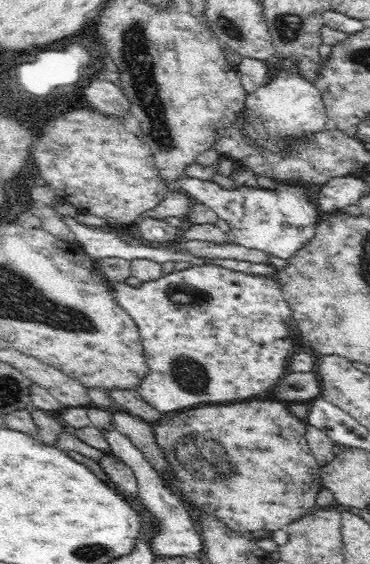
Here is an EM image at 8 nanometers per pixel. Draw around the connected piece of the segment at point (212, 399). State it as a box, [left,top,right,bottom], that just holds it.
[107,264,294,415]

